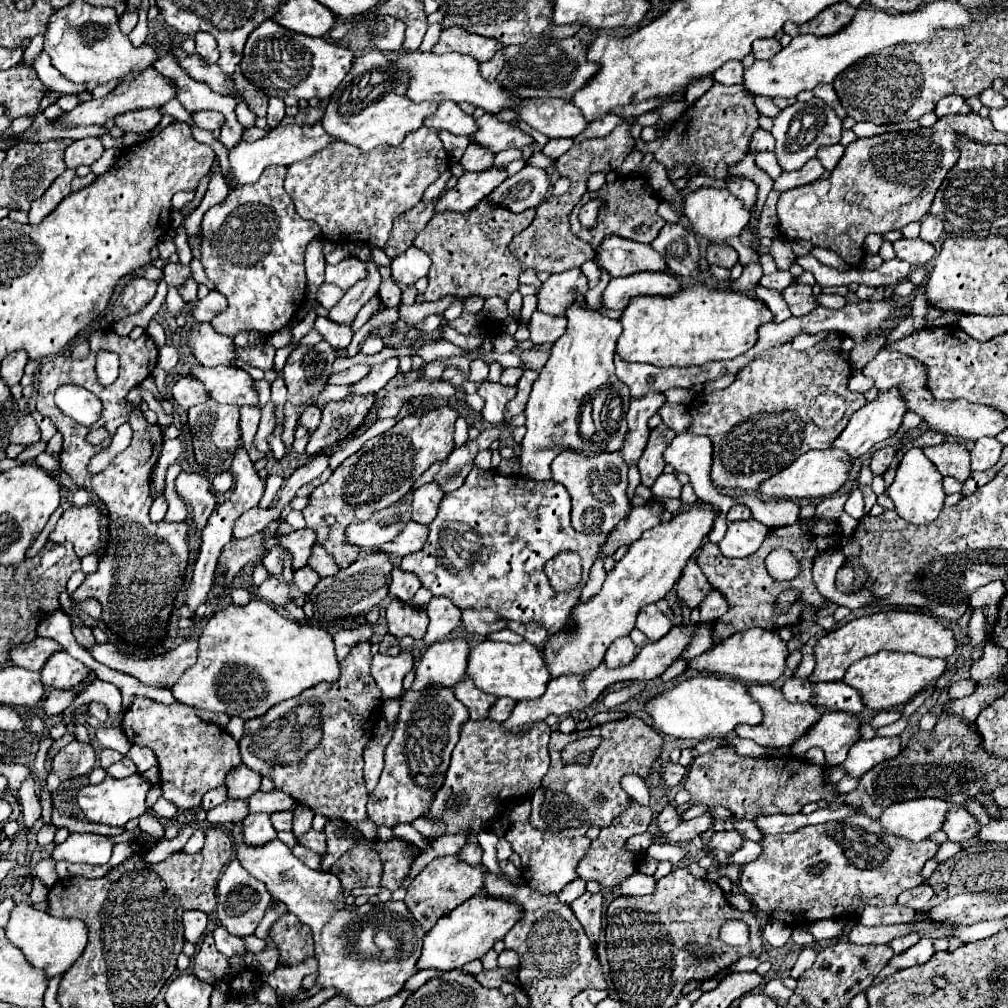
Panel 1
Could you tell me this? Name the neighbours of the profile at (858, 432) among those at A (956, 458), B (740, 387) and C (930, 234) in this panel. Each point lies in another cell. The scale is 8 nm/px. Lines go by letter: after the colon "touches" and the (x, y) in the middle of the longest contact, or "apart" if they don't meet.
A: apart
B: touches (847, 423)
C: apart

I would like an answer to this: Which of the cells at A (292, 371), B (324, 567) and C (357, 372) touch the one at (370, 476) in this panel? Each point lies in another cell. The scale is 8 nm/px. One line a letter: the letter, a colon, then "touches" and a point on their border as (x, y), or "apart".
A: apart
B: touches (328, 553)
C: apart

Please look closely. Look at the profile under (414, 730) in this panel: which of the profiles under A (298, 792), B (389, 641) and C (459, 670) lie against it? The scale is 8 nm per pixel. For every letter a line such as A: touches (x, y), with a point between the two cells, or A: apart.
A: touches (366, 806)
B: apart
C: touches (432, 685)

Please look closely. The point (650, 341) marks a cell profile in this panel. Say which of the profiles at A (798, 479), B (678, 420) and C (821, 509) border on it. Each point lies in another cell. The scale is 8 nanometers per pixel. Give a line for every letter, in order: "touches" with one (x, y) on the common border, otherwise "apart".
A: apart
B: apart
C: apart

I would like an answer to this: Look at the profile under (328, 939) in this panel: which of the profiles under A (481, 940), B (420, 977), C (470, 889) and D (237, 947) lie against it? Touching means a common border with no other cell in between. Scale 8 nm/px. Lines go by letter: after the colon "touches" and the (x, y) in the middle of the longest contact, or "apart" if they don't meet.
A: touches (420, 951)
B: touches (407, 979)
C: touches (413, 916)
D: apart

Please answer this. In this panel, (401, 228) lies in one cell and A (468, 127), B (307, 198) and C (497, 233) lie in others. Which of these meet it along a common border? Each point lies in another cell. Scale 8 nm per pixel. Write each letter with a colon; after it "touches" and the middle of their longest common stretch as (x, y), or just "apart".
A: apart
B: touches (395, 219)
C: touches (421, 230)

